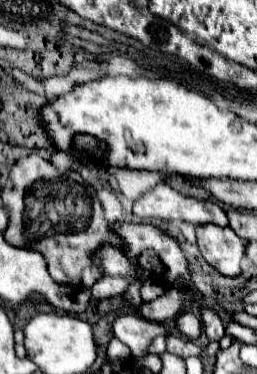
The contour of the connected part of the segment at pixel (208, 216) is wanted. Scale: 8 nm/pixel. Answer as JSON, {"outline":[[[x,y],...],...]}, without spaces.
{"outline":[[[157,183],[149,193],[135,201],[133,213],[141,219],[181,219],[193,225],[197,223],[215,223],[225,227],[227,215],[215,201],[201,201],[195,197],[187,197],[167,183]]]}

